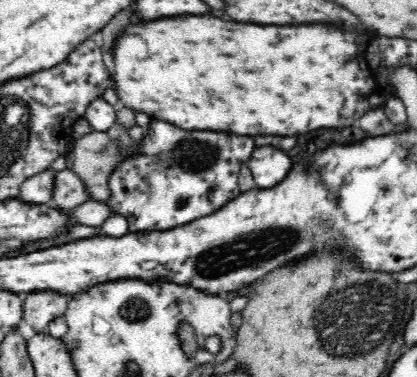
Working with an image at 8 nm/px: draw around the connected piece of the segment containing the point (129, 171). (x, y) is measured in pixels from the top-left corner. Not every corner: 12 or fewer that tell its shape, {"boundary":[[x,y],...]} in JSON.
{"boundary":[[151,122],[109,176],[135,230],[169,230],[240,194],[251,136]]}

